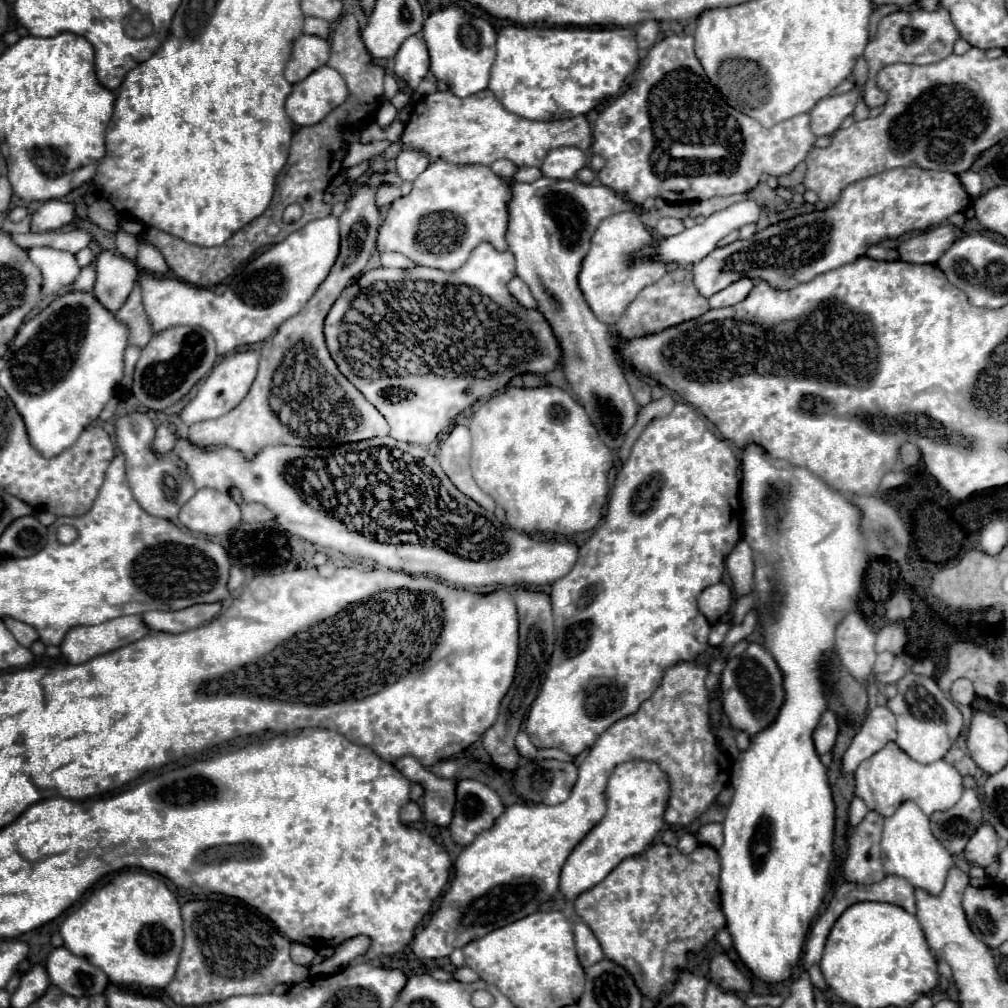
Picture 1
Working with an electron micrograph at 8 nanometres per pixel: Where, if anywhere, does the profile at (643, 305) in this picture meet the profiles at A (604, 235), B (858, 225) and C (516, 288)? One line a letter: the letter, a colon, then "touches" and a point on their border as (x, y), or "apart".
A: touches (638, 293)
B: touches (696, 286)
C: apart

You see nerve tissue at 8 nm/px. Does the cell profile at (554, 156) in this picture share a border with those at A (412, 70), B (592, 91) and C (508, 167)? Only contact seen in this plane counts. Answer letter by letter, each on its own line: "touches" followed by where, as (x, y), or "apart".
A: apart
B: apart
C: apart

